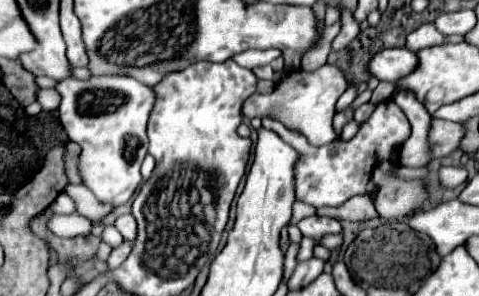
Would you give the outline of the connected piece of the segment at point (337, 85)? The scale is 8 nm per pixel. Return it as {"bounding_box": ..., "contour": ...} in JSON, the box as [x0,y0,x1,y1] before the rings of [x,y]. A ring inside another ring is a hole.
{"bounding_box":[242,65,348,147],"contour":[[[322,65],[320,69],[310,71],[310,73],[294,71],[272,93],[268,93],[268,95],[254,93],[252,97],[248,97],[242,105],[242,113],[246,117],[248,117],[248,109],[260,109],[260,115],[256,115],[256,117],[264,117],[266,113],[270,113],[276,119],[280,119],[282,123],[286,123],[288,127],[304,133],[308,137],[310,145],[320,147],[320,145],[332,143],[336,139],[336,133],[332,129],[334,105],[336,105],[338,97],[346,91],[346,87],[348,85],[346,85],[342,71],[332,65]]]}

